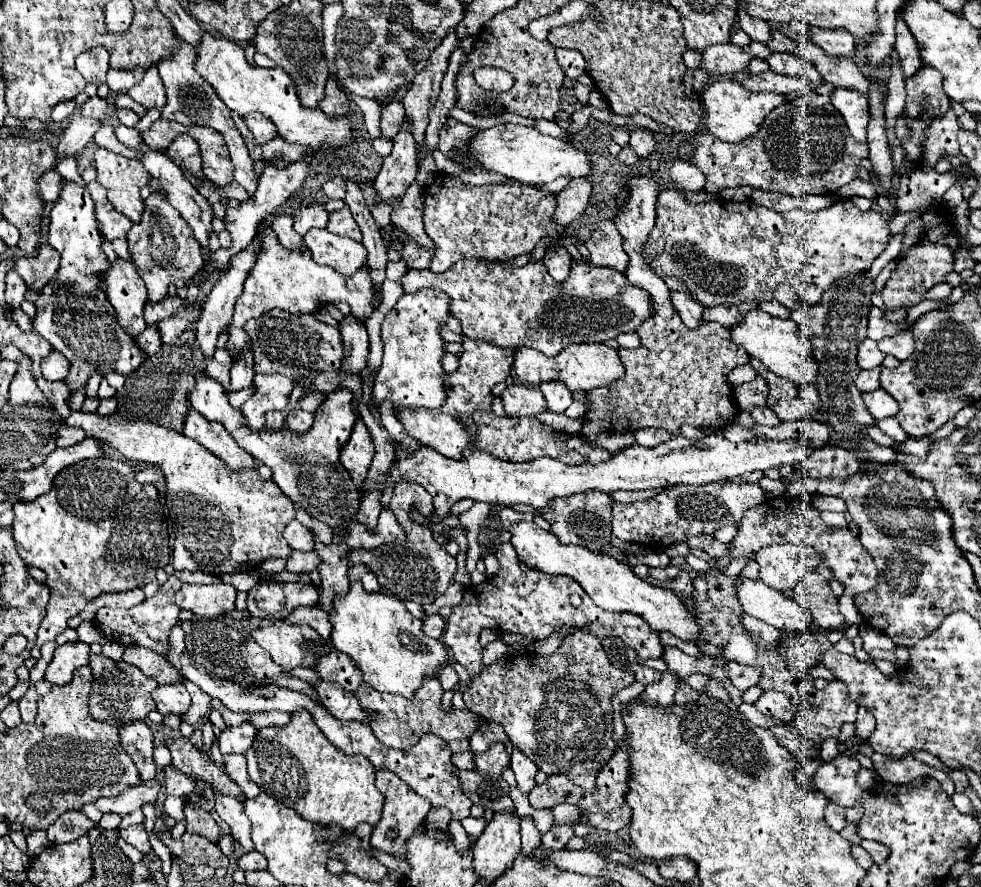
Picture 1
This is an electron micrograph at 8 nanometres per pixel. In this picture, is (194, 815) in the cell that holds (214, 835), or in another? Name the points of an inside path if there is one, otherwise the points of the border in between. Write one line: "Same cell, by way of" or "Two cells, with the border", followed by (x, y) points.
Same cell, by way of (200, 826)

